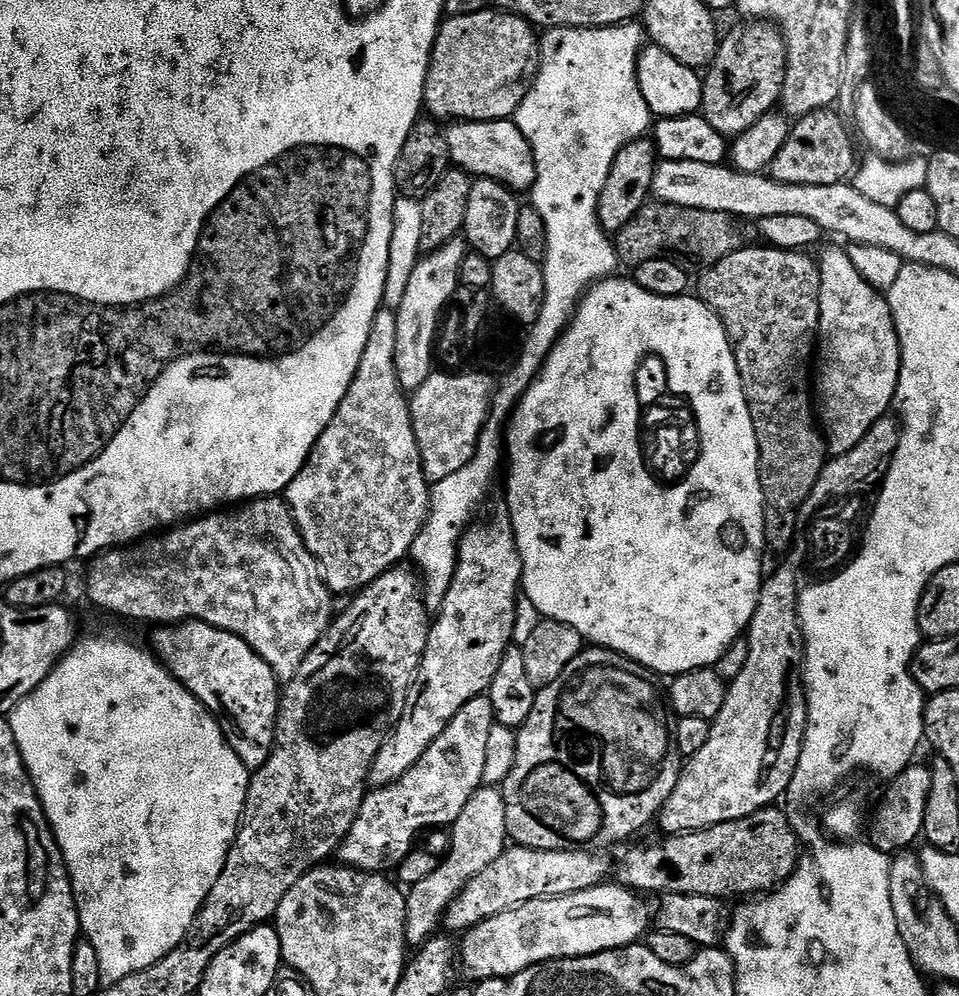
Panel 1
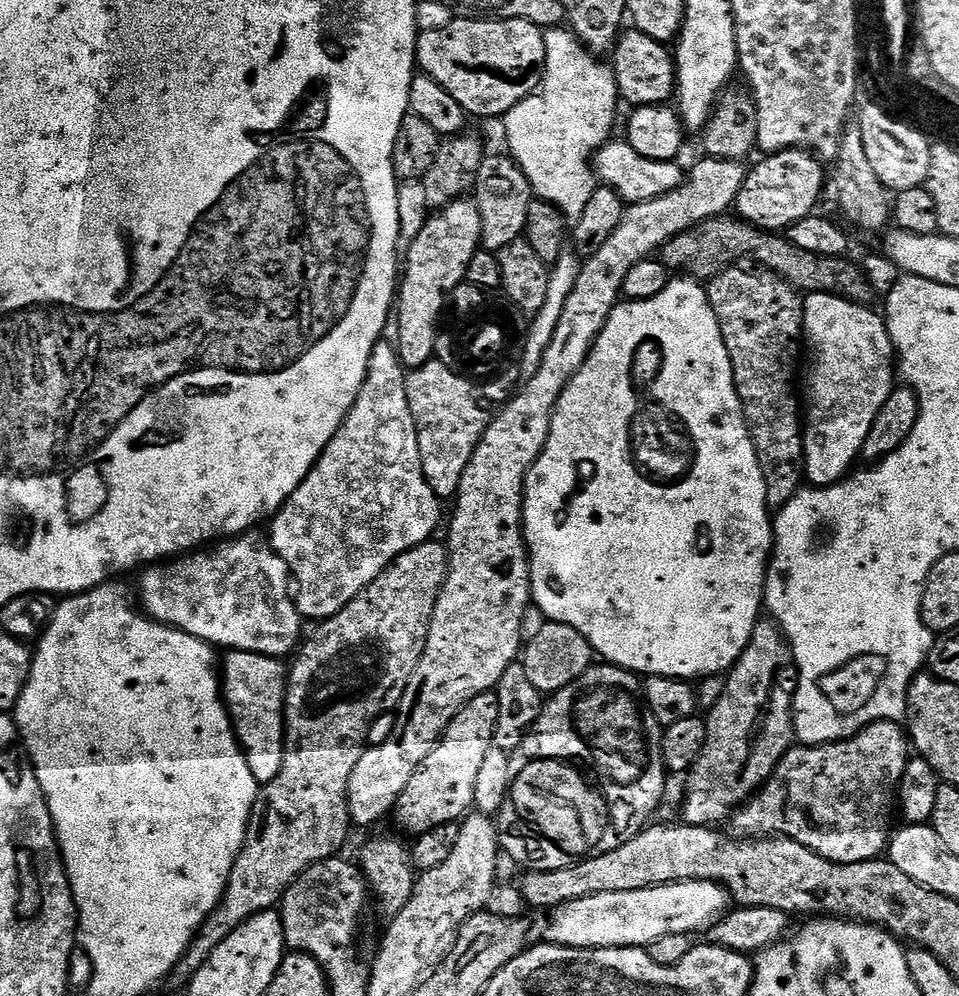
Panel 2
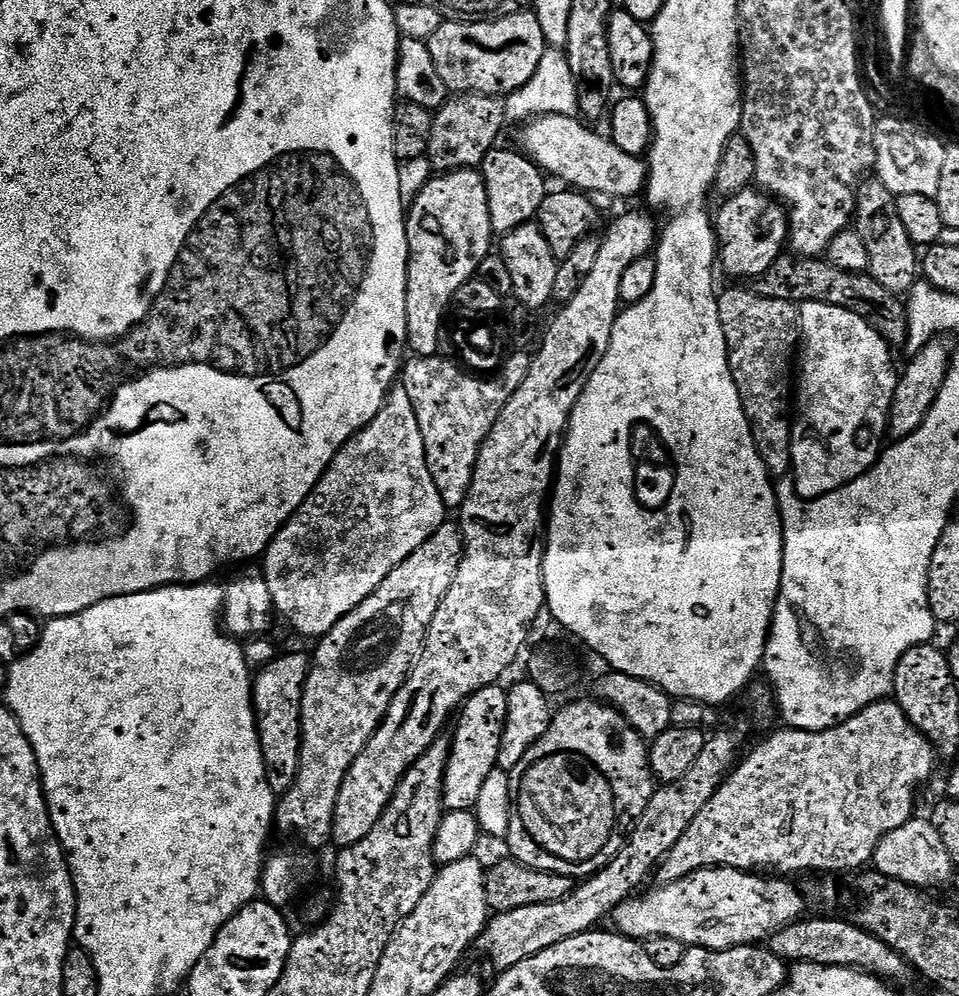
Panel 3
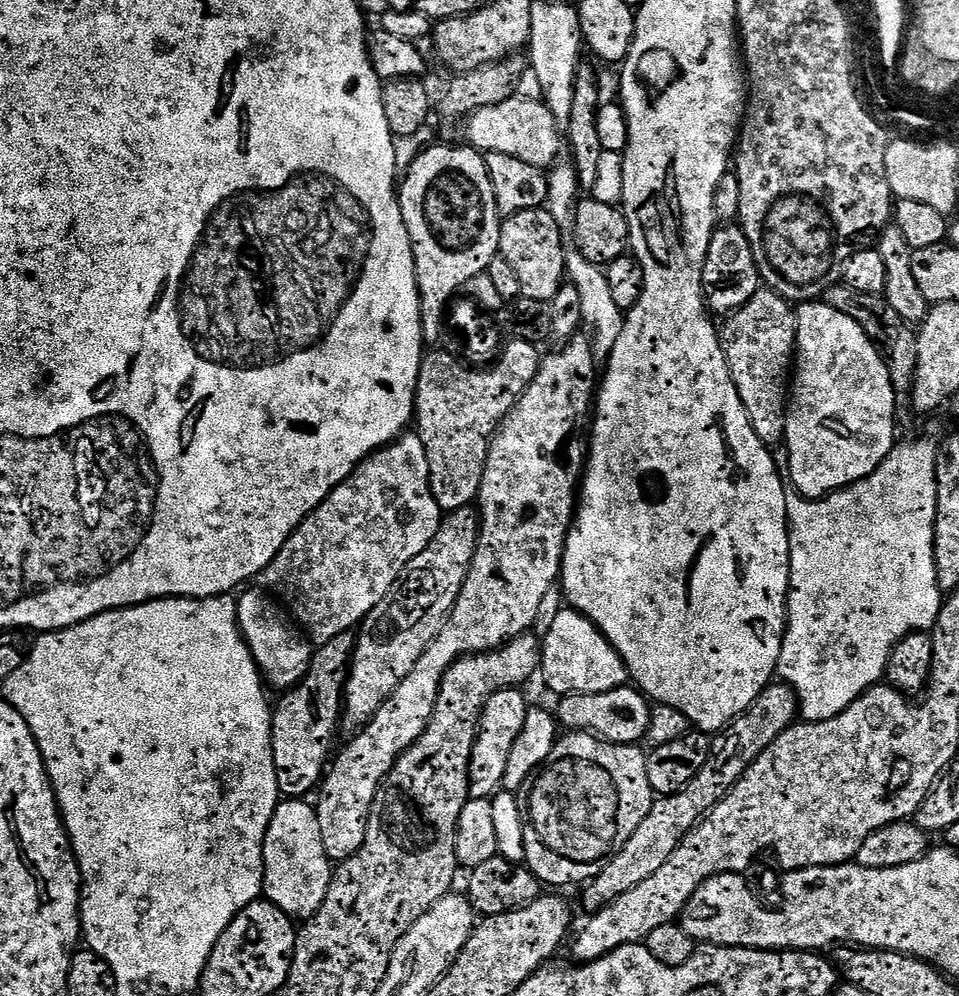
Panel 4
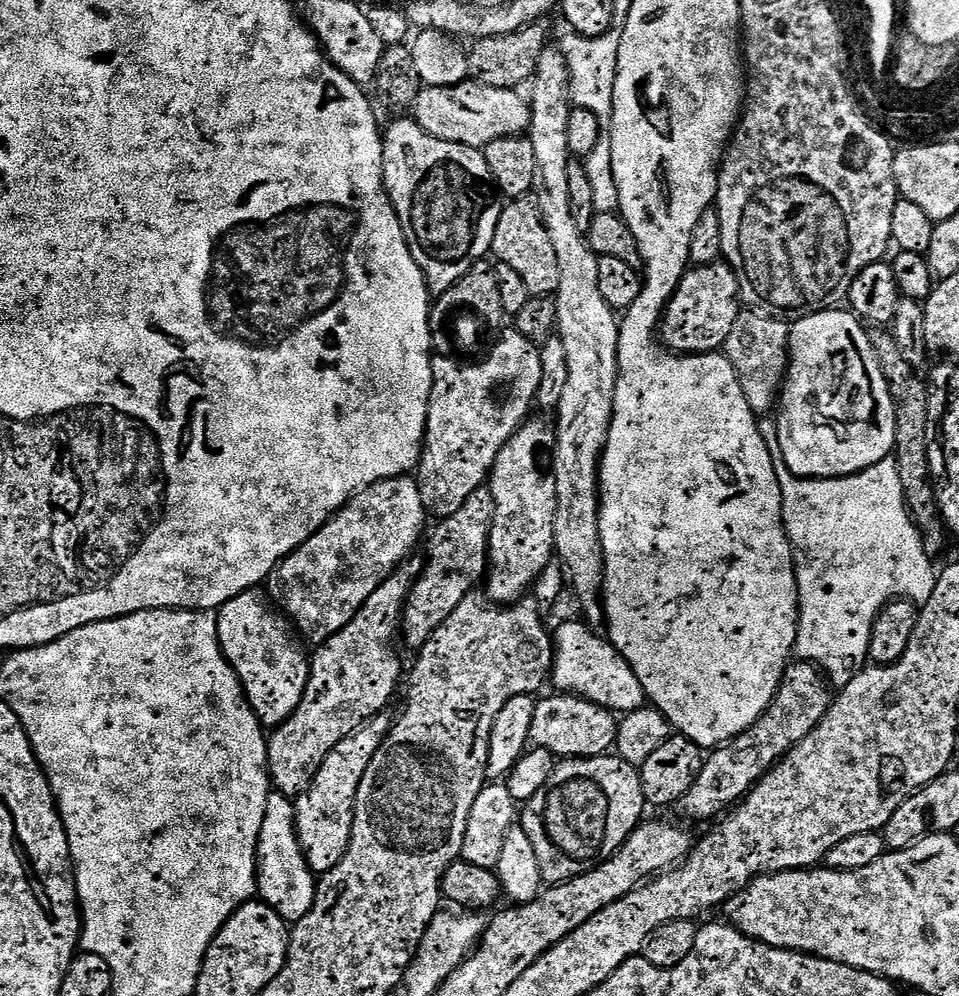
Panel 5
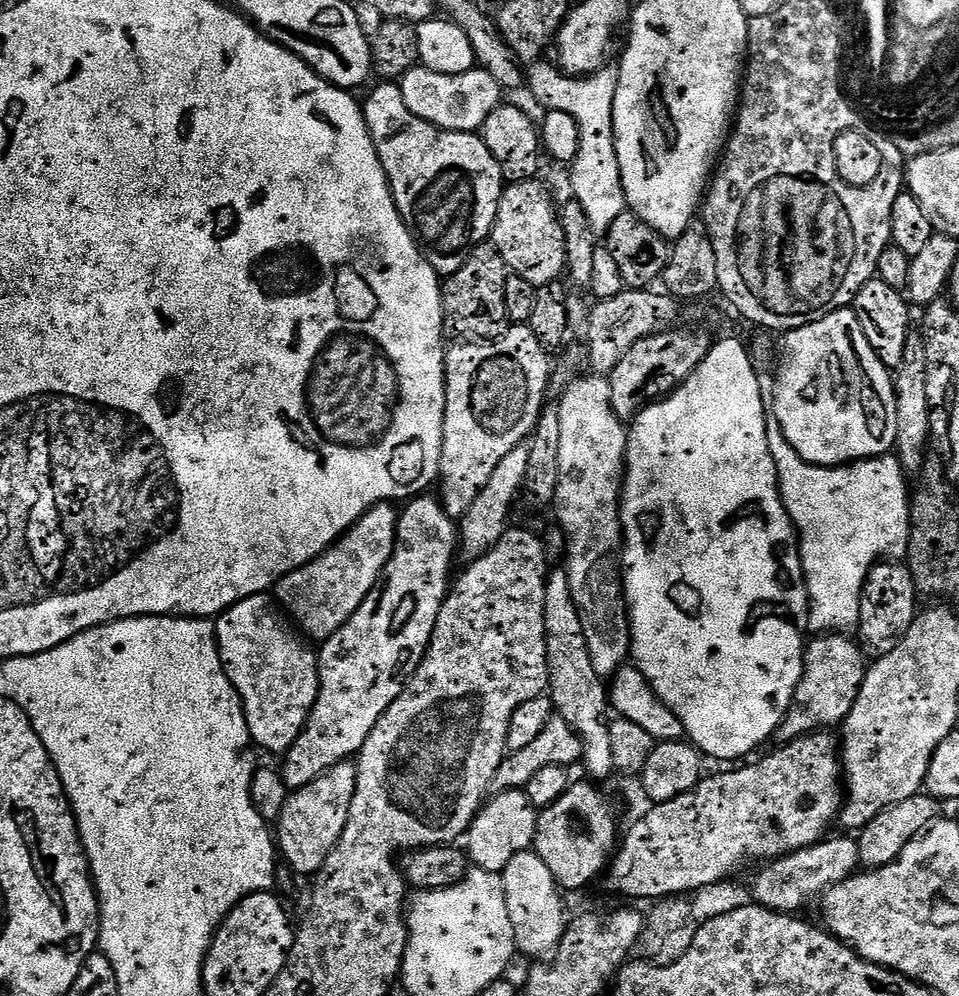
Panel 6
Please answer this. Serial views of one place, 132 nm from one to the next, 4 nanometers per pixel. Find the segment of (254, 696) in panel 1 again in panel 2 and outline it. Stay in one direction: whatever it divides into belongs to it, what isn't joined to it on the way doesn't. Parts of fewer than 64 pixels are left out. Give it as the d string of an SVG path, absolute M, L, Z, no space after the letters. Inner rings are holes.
M229 651L222 660L222 695L228 714L232 718L232 729L236 731L236 741L244 752L246 762L250 766L250 774L254 774L257 785L263 786L278 778L278 770L282 770L284 757L284 698L288 695L288 673L283 659L274 656L263 656L257 652Z

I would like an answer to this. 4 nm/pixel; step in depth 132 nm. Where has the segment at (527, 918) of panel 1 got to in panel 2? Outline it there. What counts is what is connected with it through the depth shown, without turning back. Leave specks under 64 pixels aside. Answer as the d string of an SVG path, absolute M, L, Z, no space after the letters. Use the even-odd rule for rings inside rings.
M687 880L684 884L663 884L646 890L622 890L618 894L590 894L551 909L543 939L567 948L638 948L662 938L662 934L700 934L724 919L730 910L730 897L721 884L709 880Z

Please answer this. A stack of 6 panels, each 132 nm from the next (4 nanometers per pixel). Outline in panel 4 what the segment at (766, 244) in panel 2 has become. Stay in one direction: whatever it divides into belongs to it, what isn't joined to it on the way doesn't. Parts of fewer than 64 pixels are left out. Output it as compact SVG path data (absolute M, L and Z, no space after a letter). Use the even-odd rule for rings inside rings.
M843 282L835 283L829 283L823 289L823 291L825 290L824 296L822 296L823 303L828 304L834 310L838 310L850 318L854 318L854 322L858 322L864 327L865 332L879 345L880 356L884 359L886 367L888 367L890 382L894 386L897 397L911 397L914 374L918 366L917 333L913 331L908 321L903 320L896 313L894 306L890 306L890 302L885 300L883 295L875 292L854 290L849 284Z

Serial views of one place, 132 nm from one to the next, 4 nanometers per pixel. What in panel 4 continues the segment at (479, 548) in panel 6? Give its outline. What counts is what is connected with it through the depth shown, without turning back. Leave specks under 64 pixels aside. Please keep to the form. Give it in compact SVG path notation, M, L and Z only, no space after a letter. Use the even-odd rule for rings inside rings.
M471 507L447 513L430 546L402 569L386 598L360 621L342 693L343 727L356 730L367 724L390 694L394 694L406 674L414 670L418 658L422 658L426 646L440 632L448 613L456 605L474 558L479 531L477 513Z

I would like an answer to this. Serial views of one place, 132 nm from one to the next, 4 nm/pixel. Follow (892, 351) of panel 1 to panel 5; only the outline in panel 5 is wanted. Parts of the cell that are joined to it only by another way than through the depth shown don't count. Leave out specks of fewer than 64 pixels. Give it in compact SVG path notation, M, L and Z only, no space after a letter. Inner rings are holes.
M825 310L822 312L810 312L799 317L800 320L795 325L794 323L789 327L788 330L788 370L784 374L784 386L780 390L780 395L778 397L778 411L775 413L776 416L776 444L775 447L778 449L778 456L782 463L791 470L795 476L802 476L809 480L833 480L839 476L853 476L859 472L865 472L870 466L874 466L878 462L889 459L893 455L894 449L896 447L896 415L894 414L894 402L890 398L890 390L886 386L886 378L882 374L882 366L878 366L878 358L876 357L876 352L872 349L872 343L868 337L865 325L861 323L859 319L851 311L845 310L845 312L840 312L844 310Z

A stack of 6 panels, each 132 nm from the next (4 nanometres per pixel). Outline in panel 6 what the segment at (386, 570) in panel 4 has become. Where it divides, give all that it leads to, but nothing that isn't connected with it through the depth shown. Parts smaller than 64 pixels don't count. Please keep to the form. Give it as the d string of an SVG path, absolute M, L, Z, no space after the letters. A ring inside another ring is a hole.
M391 503L374 505L373 508L368 509L368 513L355 526L349 528L318 558L314 558L310 563L303 564L298 570L286 574L280 579L280 583L275 585L274 596L279 607L291 617L295 627L305 637L313 636L317 642L330 639L351 618L354 610L358 610L358 606L362 606L366 594L370 594L370 590L379 582L382 570L386 566L386 562L390 562L390 554L396 545L400 512L392 508L395 507Z

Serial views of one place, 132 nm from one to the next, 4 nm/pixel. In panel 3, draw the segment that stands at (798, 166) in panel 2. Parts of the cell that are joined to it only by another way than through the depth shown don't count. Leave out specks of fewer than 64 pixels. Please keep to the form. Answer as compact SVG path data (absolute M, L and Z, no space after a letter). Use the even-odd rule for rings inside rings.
M755 187L727 197L721 204L724 205L714 212L719 267L737 276L740 282L763 278L766 270L770 270L782 255L783 248L780 247L783 244L785 247L790 240L790 225L784 205Z

